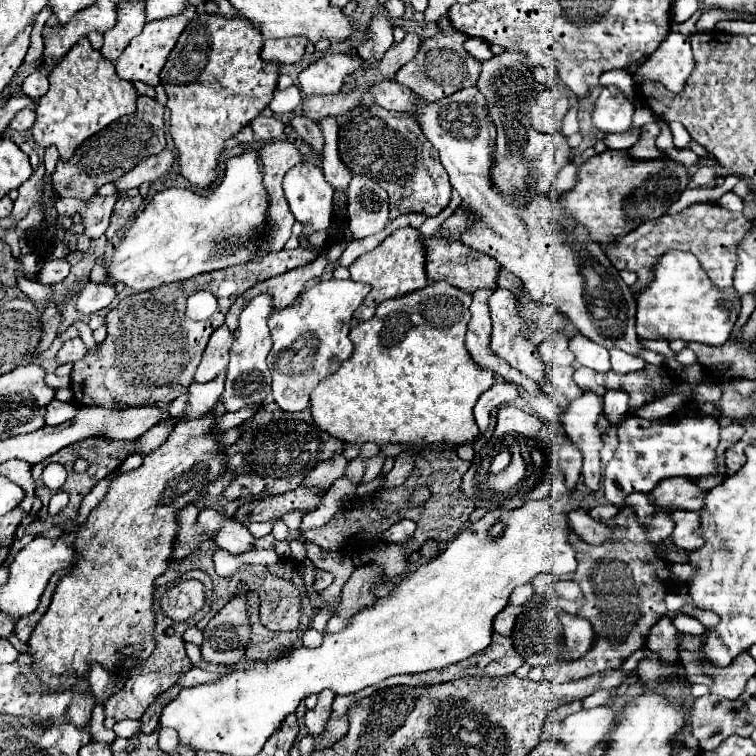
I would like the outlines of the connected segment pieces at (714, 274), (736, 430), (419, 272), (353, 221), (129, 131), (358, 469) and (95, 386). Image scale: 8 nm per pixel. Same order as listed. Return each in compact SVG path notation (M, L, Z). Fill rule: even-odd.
M693 204L675 216L661 216L641 224L627 236L621 236L615 244L603 246L603 250L617 270L633 270L637 274L637 282L631 286L635 296L641 292L641 284L645 284L645 268L653 268L657 260L671 248L695 254L711 282L719 288L729 288L733 284L737 264L737 244L743 240L749 226L751 222L741 212L719 208L719 204Z
M733 420L727 428L721 428L723 446L729 446L731 442L739 442L743 434L745 434L745 428L741 426L741 422L739 422L739 420Z
M399 228L391 236L387 236L375 250L359 256L351 266L349 266L351 278L355 282L365 282L371 286L371 292L363 300L363 304L357 308L357 322L369 320L375 314L375 308L383 300L399 298L403 294L421 290L427 286L427 274L425 274L425 246L421 242L421 234L415 228Z
M353 176L349 184L347 224L353 238L367 238L381 232L389 220L387 192L371 178Z
M149 96L137 98L137 112L115 120L97 136L91 136L69 162L57 162L53 172L53 188L57 196L89 200L103 184L129 172L139 160L159 154L165 148L165 106Z
M355 458L349 466L347 466L347 470L345 470L345 478L349 478L355 486L359 486L359 482L361 482L361 478L363 478L363 474L365 474L365 466L363 466L363 458Z
M311 248L269 252L253 264L205 272L183 282L163 284L159 288L123 298L119 306L107 314L109 334L105 342L99 344L97 352L87 352L85 358L73 366L71 390L75 394L75 404L103 408L153 402L161 406L171 404L193 382L193 374L201 362L207 340L211 332L223 324L231 304L259 280L301 268L317 256L319 252Z

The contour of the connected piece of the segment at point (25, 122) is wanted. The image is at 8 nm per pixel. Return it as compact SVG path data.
M25 108L25 110L21 110L21 112L11 120L9 126L11 126L13 130L29 130L33 124L35 124L35 112L29 110L29 108Z

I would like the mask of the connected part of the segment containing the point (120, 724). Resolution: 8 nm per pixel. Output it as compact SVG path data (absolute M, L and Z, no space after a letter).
M131 719L118 721L114 725L113 731L117 734L117 736L130 738L140 731L140 721Z

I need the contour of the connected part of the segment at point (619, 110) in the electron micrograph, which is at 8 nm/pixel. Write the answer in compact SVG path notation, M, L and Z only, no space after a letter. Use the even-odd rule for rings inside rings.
M607 86L601 90L591 120L593 126L603 132L627 132L631 128L631 118L633 118L633 102L625 98L615 86Z

